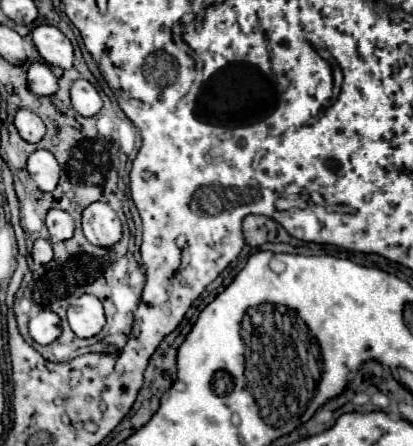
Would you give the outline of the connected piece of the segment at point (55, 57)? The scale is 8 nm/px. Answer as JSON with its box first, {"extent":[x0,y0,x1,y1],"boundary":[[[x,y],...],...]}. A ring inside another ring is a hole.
{"extent":[31,24,73,68],"boundary":[[[41,24],[33,28],[31,36],[33,36],[37,52],[41,54],[45,62],[49,62],[51,66],[59,66],[59,68],[73,66],[73,46],[59,28]]]}

